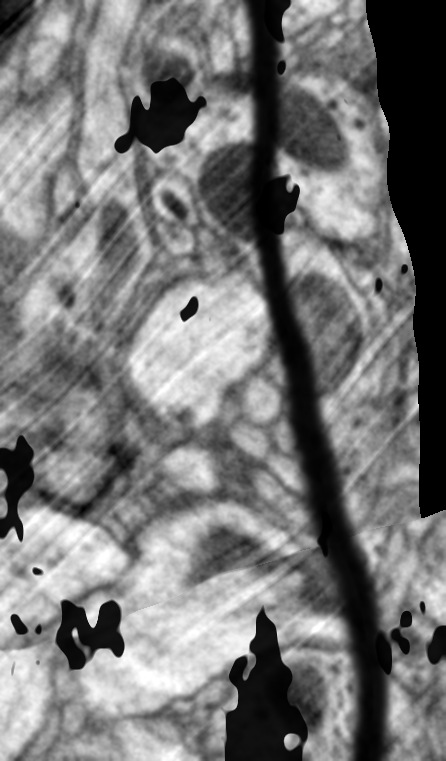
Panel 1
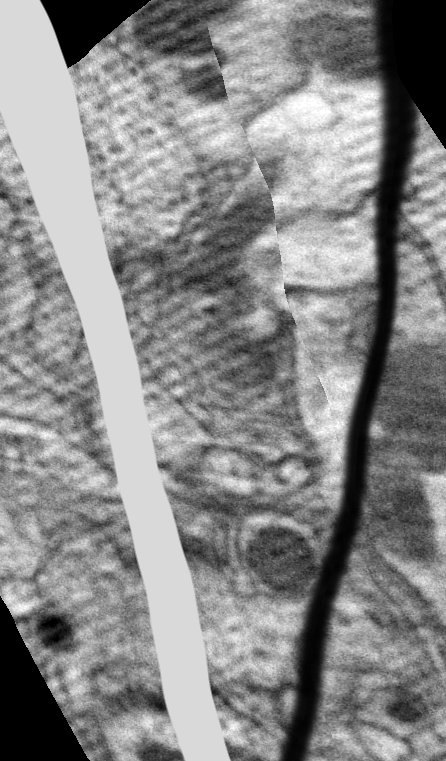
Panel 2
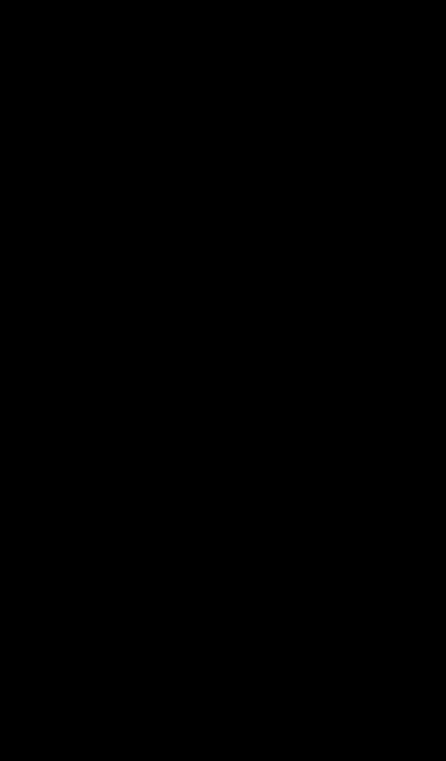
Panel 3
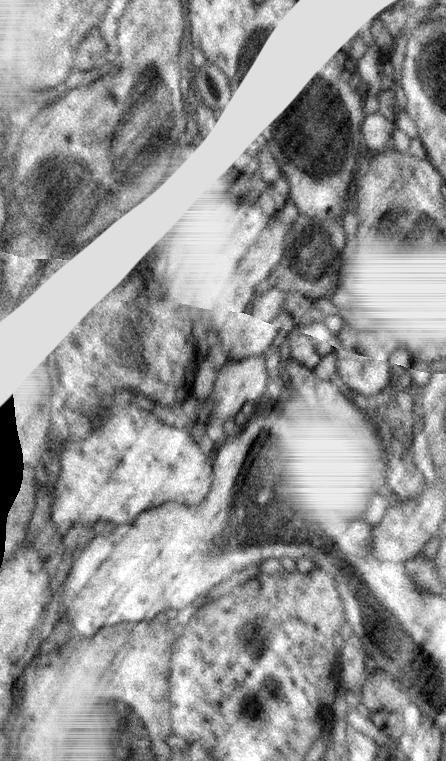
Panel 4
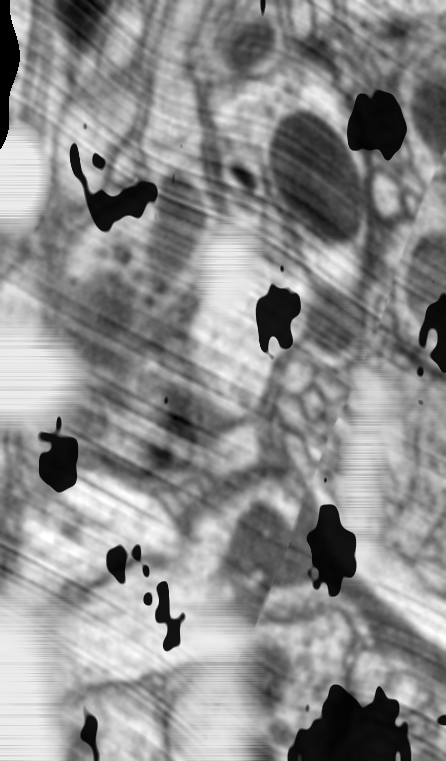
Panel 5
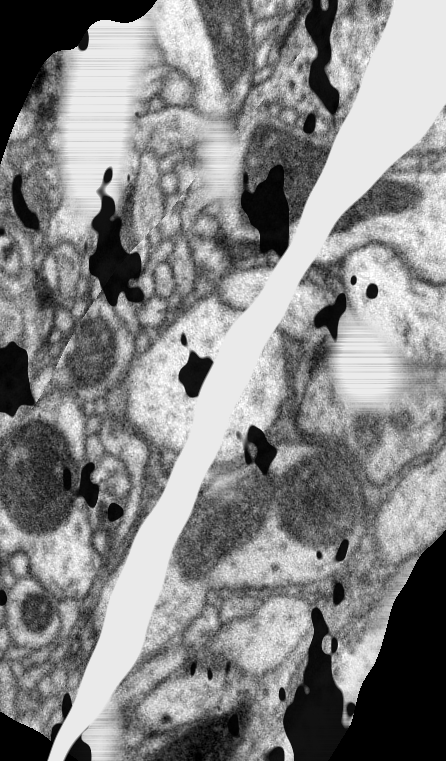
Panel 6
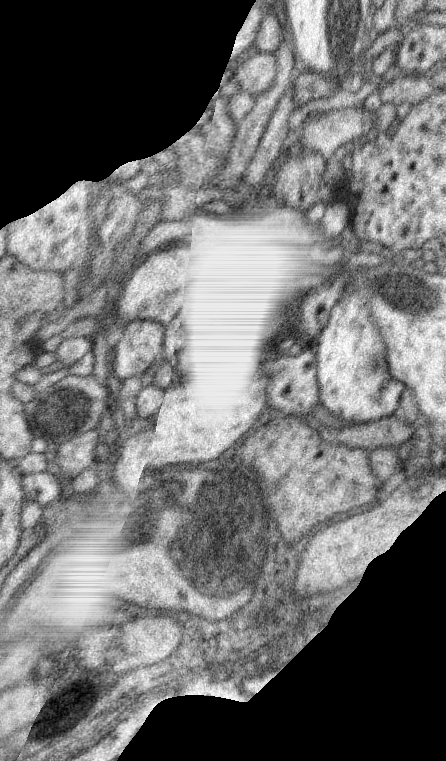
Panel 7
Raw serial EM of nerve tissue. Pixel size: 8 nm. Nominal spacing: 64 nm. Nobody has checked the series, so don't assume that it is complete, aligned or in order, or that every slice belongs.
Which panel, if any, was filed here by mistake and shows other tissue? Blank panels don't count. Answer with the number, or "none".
none

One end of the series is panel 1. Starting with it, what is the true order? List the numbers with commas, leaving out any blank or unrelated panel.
1, 5, 4, 6, 2, 7

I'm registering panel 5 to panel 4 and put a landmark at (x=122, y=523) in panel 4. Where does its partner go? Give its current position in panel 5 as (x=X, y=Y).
(x=92, y=581)

